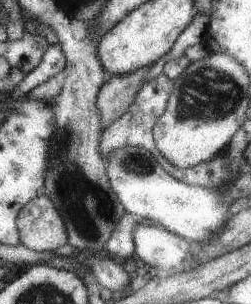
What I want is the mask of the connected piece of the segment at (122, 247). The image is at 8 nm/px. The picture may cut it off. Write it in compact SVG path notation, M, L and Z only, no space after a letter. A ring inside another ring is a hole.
M126 211L124 215L118 219L116 227L112 229L110 237L105 244L105 251L113 259L123 261L131 259L134 253L134 239L132 239L133 227L136 225L137 219L132 217Z

